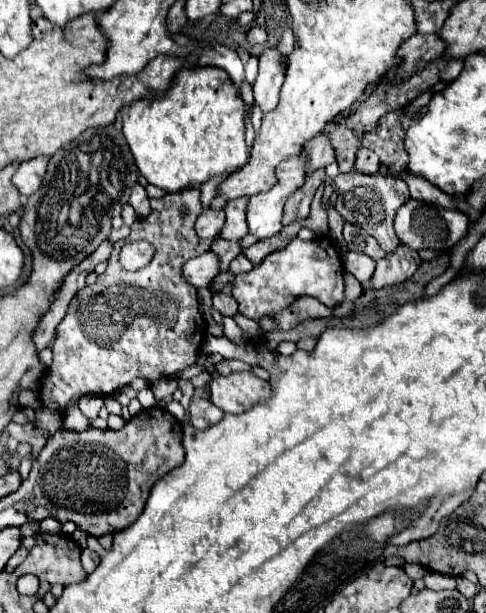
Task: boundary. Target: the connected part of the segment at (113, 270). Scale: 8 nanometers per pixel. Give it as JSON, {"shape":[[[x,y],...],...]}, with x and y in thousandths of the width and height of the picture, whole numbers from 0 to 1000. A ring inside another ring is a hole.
{"shape":[[[372,310],[364,316],[340,316],[335,323],[311,323],[311,349],[302,356],[278,359],[270,372],[265,392],[302,392],[319,405],[319,418],[311,431],[282,444],[257,444],[245,427],[245,398],[233,401],[228,421],[220,427],[220,440],[200,450],[200,460],[191,467],[175,467],[158,476],[158,483],[146,489],[138,515],[117,532],[117,551],[109,558],[109,594],[97,604],[97,613],[84,623],[84,656],[101,669],[113,669],[117,675],[134,679],[142,669],[142,659],[163,659],[163,649],[175,643],[208,643],[208,639],[241,639],[245,633],[261,630],[274,617],[294,617],[302,623],[319,623],[335,613],[356,613],[368,600],[381,600],[401,594],[405,574],[414,568],[414,558],[422,551],[418,545],[418,515],[409,512],[405,496],[405,473],[401,467],[385,463],[372,454],[372,434],[418,411],[430,408],[434,395],[418,395],[405,388],[397,365],[405,352],[414,349],[414,330],[409,330],[409,310]]]}

